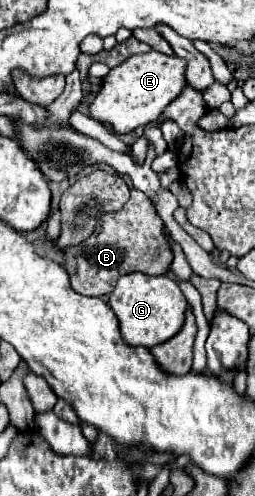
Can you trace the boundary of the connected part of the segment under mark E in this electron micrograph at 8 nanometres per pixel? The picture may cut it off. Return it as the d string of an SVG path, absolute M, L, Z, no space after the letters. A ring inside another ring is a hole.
M158 51L144 55L132 55L102 79L100 91L90 103L90 117L112 125L116 133L130 133L136 127L144 127L158 121L164 107L184 89L186 85L186 63L180 57L168 57Z

